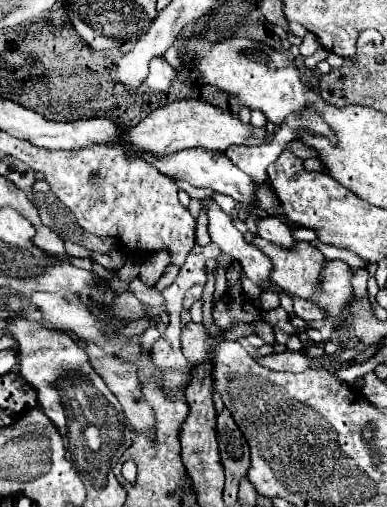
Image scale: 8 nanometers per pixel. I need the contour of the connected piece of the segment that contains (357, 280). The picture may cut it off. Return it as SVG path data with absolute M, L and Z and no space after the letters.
M355 270L351 282L353 282L357 298L367 298L367 280L369 280L369 272L367 270Z

